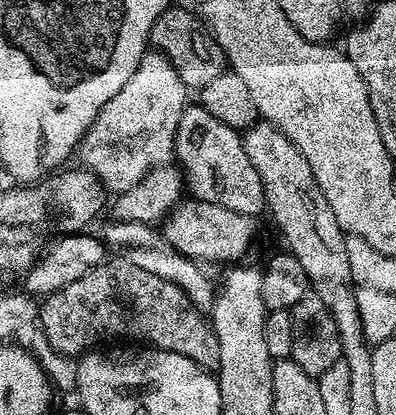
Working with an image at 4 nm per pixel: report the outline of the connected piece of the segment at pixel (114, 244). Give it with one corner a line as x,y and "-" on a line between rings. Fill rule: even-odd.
113,219
102,231
105,249
113,257
130,262
134,266
142,266
142,270
150,270
150,274
158,274
158,278
166,278
166,282
174,282
190,298
193,305
201,311
211,309
215,296
215,283
203,273
201,265
186,258
180,251
174,250
163,235
155,227
142,222
126,222

